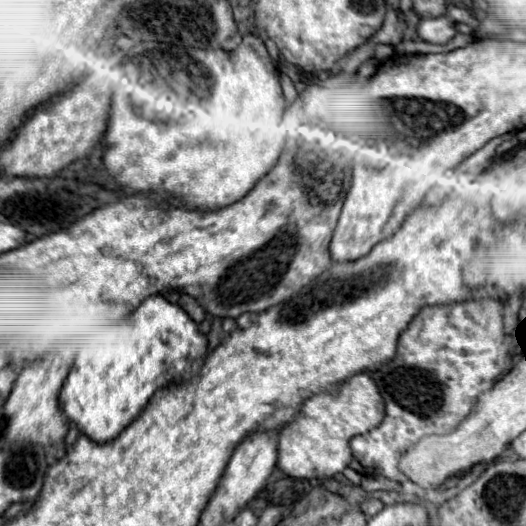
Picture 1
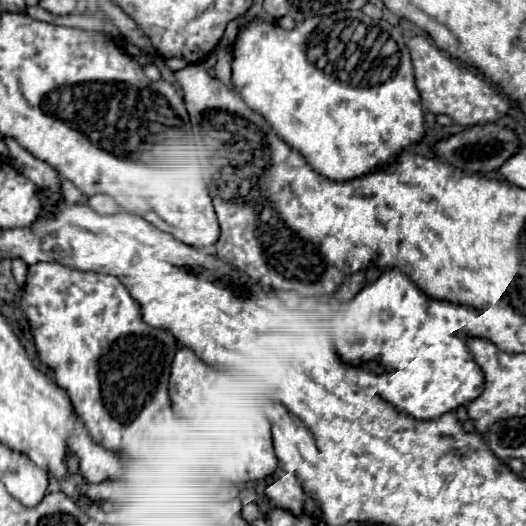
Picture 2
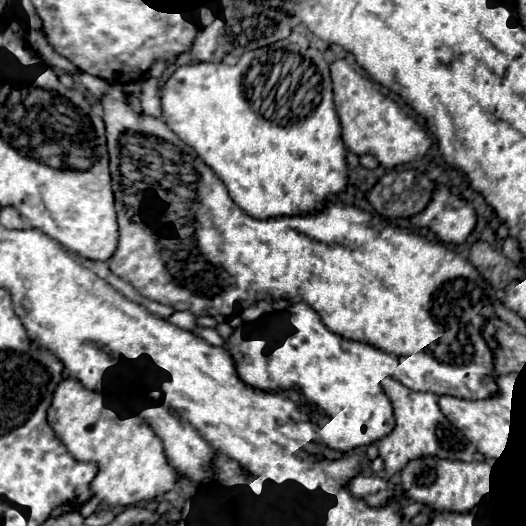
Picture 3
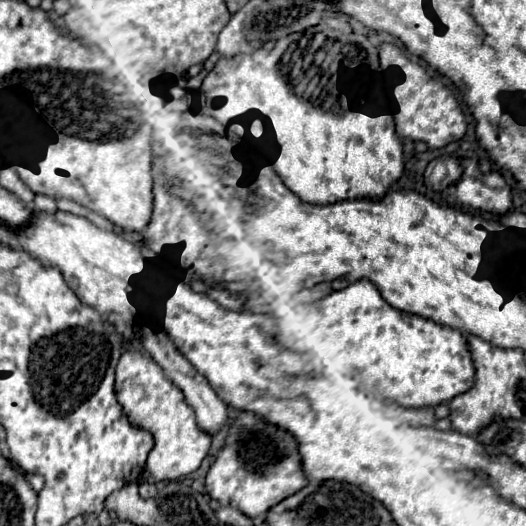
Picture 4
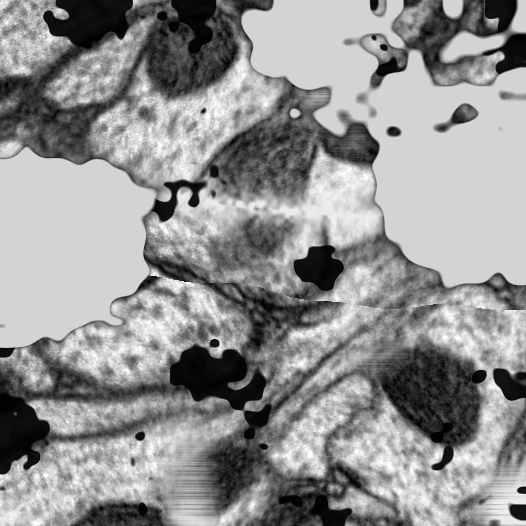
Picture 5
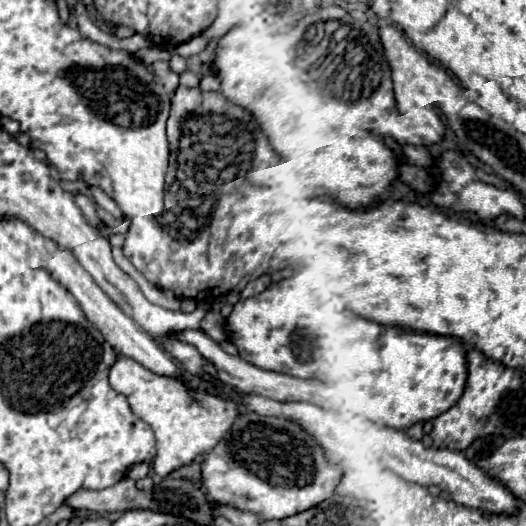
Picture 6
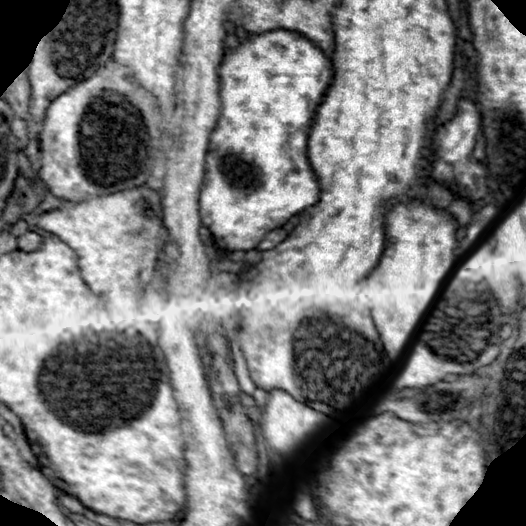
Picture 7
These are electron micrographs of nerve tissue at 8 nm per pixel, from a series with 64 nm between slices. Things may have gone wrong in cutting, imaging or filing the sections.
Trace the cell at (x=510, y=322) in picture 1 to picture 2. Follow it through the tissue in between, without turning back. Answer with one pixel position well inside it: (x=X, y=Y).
(x=19, y=268)

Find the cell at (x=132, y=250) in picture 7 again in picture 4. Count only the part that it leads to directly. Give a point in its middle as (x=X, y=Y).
(x=178, y=449)

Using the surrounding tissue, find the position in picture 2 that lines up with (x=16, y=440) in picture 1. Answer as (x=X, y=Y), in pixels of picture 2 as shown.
(x=518, y=408)

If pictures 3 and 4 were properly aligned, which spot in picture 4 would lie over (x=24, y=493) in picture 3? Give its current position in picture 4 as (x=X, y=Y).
(x=92, y=467)

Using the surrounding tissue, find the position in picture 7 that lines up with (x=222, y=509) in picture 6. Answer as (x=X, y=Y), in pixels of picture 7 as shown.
(x=33, y=150)

